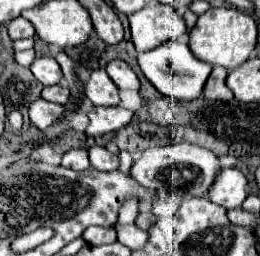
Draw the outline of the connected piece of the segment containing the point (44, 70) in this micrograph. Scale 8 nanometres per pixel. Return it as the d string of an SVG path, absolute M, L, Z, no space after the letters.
M40 56L30 64L30 70L34 74L34 78L38 82L42 82L44 86L52 86L52 84L60 84L62 82L62 70L58 66L58 62L52 56Z

